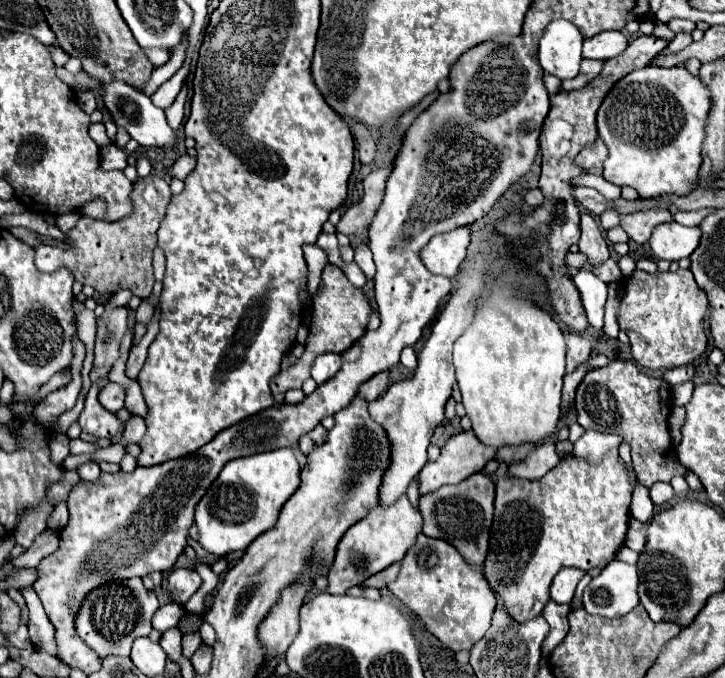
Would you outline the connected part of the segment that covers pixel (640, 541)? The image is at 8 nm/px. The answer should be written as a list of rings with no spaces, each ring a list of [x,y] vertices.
[[[629,528],[629,536],[625,538],[625,546],[629,546],[631,550],[635,552],[641,552],[643,546],[647,542],[647,536],[643,530],[635,530],[635,528]]]

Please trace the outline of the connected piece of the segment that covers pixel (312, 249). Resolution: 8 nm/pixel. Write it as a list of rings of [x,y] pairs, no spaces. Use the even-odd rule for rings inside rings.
[[[309,244],[309,246],[303,246],[303,252],[305,252],[305,260],[307,260],[307,268],[309,268],[309,284],[307,284],[307,292],[309,292],[309,310],[313,310],[313,298],[317,294],[317,288],[319,288],[319,282],[321,282],[321,272],[323,268],[329,264],[329,258],[327,258],[327,252],[323,248],[319,248],[317,244]]]

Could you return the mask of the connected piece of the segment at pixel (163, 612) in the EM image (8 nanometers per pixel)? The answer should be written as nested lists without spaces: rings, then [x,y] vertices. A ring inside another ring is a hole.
[[[169,602],[169,604],[161,604],[159,610],[153,616],[153,628],[157,628],[159,632],[165,632],[169,628],[175,628],[177,622],[181,620],[181,616],[185,614],[183,606]]]

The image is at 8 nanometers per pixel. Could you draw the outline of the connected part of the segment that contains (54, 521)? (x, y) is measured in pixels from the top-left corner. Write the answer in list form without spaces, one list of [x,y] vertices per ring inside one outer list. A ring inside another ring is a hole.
[[[58,504],[53,510],[53,516],[49,518],[49,528],[53,530],[61,530],[68,523],[69,512],[67,504]]]

